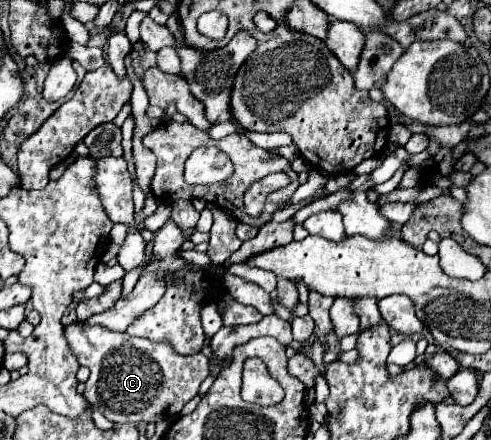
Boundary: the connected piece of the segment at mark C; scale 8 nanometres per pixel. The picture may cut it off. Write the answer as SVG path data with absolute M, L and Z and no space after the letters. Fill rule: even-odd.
M83 322L67 324L63 336L69 350L77 356L77 362L91 370L83 392L85 400L107 420L117 424L139 420L157 422L179 414L209 376L205 354L181 356L175 354L167 342L133 338L127 332L113 332L105 326L87 326Z

